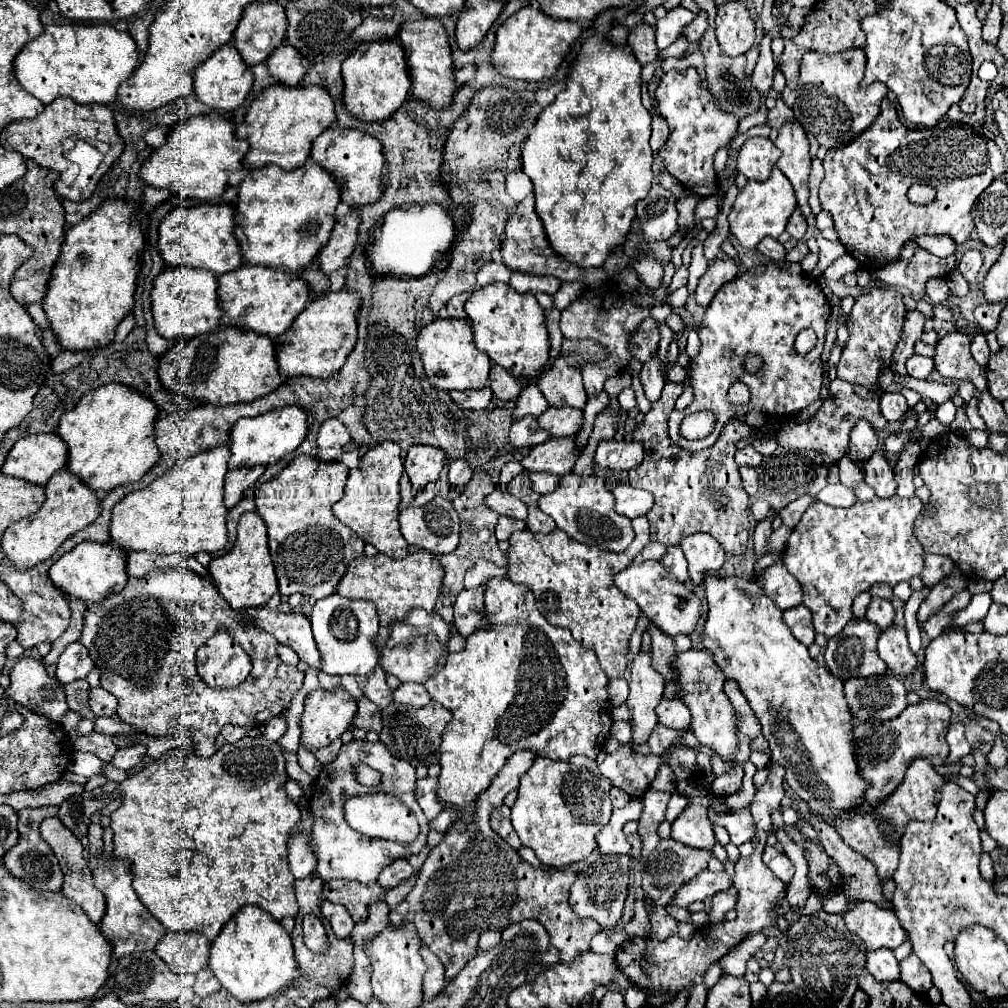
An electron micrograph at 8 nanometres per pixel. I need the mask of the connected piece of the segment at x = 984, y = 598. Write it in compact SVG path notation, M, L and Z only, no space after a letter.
M990 593L973 595L969 605L953 616L954 624L963 627L969 621L981 621L987 615L989 605L991 605Z

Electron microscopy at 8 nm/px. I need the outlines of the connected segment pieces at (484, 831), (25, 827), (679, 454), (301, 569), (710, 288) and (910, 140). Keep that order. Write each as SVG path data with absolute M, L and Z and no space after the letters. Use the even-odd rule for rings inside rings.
M519 751L509 757L491 787L475 799L473 819L469 823L455 821L447 829L443 841L425 859L411 893L391 911L393 925L403 919L417 927L421 941L439 955L449 979L475 957L479 935L491 927L503 931L521 919L539 919L549 933L549 945L559 951L561 963L571 963L581 949L587 951L591 937L601 931L599 923L577 917L569 907L569 887L577 879L571 869L545 871L531 867L489 825L491 811L503 805L503 797L509 791L519 787L519 777L531 767L533 757L535 753L531 751Z
M37 807L37 809L21 809L19 815L19 843L15 847L11 847L11 851L7 851L7 855L3 855L3 865L7 867L7 871L11 875L15 875L17 879L29 883L31 887L37 887L41 891L61 891L63 885L63 871L53 855L53 849L39 837L39 823L45 817L53 817L57 815L59 807Z
M665 383L663 395L653 403L651 413L645 415L643 423L635 429L633 441L641 441L645 447L645 461L629 471L629 483L637 489L651 491L655 497L653 509L647 513L651 525L651 541L663 545L679 545L679 541L691 533L703 531L713 535L721 547L729 553L741 555L749 541L749 495L743 491L739 467L733 461L737 441L745 437L760 438L745 421L731 420L721 432L719 439L709 449L689 453L681 447L673 447L667 433L667 421L675 409L677 397L683 393L681 383Z
M297 455L281 473L279 477L273 477L271 481L263 483L255 491L255 505L257 513L265 521L269 529L269 549L271 557L275 563L275 573L279 579L279 591L281 595L291 595L291 593L303 593L315 599L323 599L331 593L335 593L335 585L343 577L347 563L363 555L363 539L345 527L331 511L333 503L337 503L343 497L345 481L347 481L349 469L339 463L339 461L319 461L311 455Z
M727 259L727 261L715 261L707 267L705 275L699 279L699 285L695 289L695 301L701 307L707 307L711 303L711 299L715 297L715 293L729 281L733 281L739 273L739 267L735 265L735 261Z
M883 99L881 113L875 117L867 131L857 135L845 147L827 151L823 167L825 177L819 187L821 207L831 213L835 231L847 253L867 271L879 271L879 267L899 261L903 245L921 235L947 235L957 243L965 243L975 229L971 217L975 199L987 189L987 185L991 185L993 179L1007 171L1001 149L975 127L943 117L931 129L907 129L899 121L897 109L889 99ZM913 181L929 181L935 187L937 195L929 205L913 205L909 201L907 189Z

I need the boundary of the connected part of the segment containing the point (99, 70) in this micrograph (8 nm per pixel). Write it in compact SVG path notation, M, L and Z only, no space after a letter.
M45 25L45 31L29 41L13 61L13 71L19 85L37 97L41 103L51 103L59 95L71 97L79 105L113 103L119 85L131 77L139 61L139 51L129 33L117 31L111 25Z

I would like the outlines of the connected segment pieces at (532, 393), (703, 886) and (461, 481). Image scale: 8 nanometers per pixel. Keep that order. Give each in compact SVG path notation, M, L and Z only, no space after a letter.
M527 385L521 393L519 393L519 397L517 397L517 401L515 401L517 405L515 405L515 409L513 409L513 421L519 421L519 419L523 419L523 417L527 417L527 415L541 415L547 407L549 407L549 403L545 401L545 397L543 397L543 393L537 389L537 385Z
M703 871L695 879L691 879L689 883L685 883L675 893L675 899L671 899L671 905L687 909L691 903L705 901L705 899L713 897L717 891L725 891L729 887L731 887L731 877L725 871L723 873Z
M463 459L451 461L447 477L449 477L449 485L453 485L453 487L465 487L467 481L471 479L471 467L469 467L469 463L463 461Z

